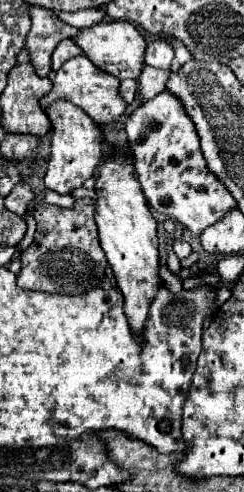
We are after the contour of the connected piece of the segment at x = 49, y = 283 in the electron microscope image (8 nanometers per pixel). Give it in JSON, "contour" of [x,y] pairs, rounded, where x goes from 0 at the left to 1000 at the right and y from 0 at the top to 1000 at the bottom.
{"contour":[[[332,402],[299,415],[299,423],[242,423],[193,411],[160,411],[135,439],[152,447],[152,472],[135,496],[86,512],[94,553],[70,561],[70,581],[94,589],[242,598],[340,598],[365,585],[414,581],[439,524],[406,500],[389,459],[389,407]]]}

